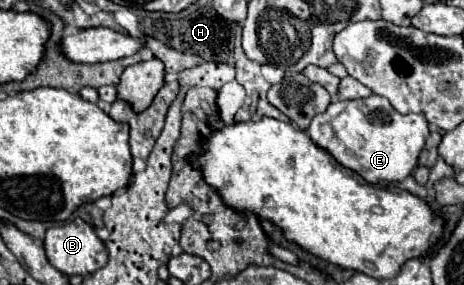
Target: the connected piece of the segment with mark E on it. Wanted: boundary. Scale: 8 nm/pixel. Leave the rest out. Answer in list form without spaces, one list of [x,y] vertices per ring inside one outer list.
[[[369,96],[363,100],[335,100],[329,108],[317,114],[307,134],[311,140],[329,150],[329,154],[349,170],[355,170],[369,184],[391,184],[405,180],[417,166],[429,126],[423,114],[401,114],[387,98]]]

